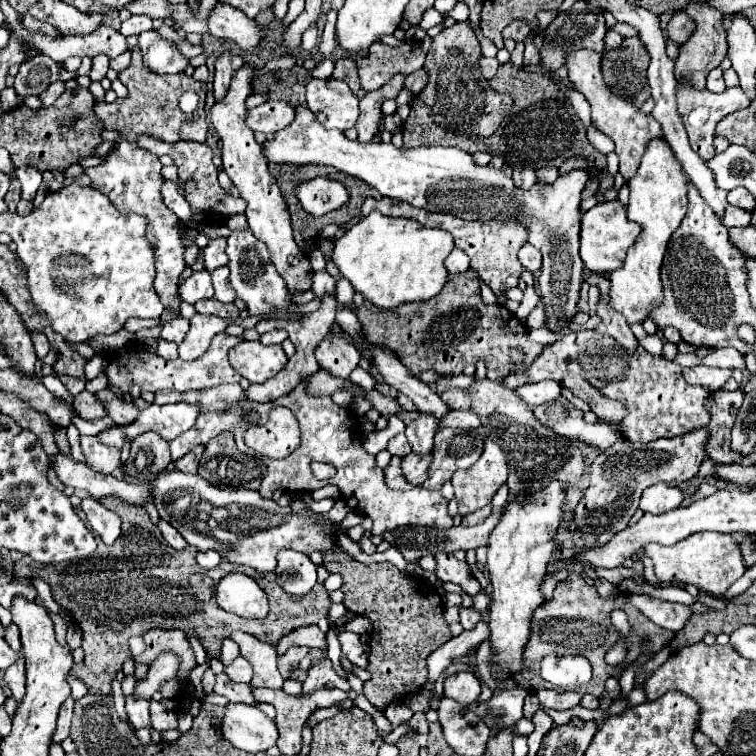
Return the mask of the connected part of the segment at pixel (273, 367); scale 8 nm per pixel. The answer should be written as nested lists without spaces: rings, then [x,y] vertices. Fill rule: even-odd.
[[[245,341],[229,351],[229,361],[249,383],[265,383],[287,365],[287,355],[281,345]]]

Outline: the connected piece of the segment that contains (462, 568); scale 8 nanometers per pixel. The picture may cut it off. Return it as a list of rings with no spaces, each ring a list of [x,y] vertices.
[[[437,553],[437,577],[441,581],[449,581],[449,583],[455,583],[455,585],[461,585],[463,593],[467,595],[477,595],[481,591],[481,585],[479,581],[471,575],[471,569],[467,563],[461,563],[457,561],[453,555],[449,553]]]

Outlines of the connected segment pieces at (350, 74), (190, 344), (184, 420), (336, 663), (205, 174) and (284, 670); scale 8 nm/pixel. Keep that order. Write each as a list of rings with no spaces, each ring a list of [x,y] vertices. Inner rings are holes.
[[[341,57],[335,61],[333,79],[345,81],[353,93],[359,93],[359,77],[357,77],[357,63],[351,57]]]
[[[195,313],[193,319],[191,319],[191,329],[189,329],[185,341],[179,345],[179,357],[183,361],[197,359],[197,357],[201,357],[207,351],[213,335],[217,335],[219,331],[225,331],[225,327],[228,327],[228,325],[240,325],[244,329],[250,329],[259,321],[258,317],[252,316],[244,319],[241,317],[237,319],[223,319],[213,317],[213,315],[199,315],[199,313]]]
[[[173,403],[173,405],[151,405],[149,409],[141,411],[137,421],[125,427],[113,427],[109,431],[99,433],[99,439],[105,445],[113,447],[123,447],[125,437],[135,439],[137,435],[145,431],[155,431],[159,433],[165,441],[173,441],[181,433],[185,433],[193,423],[197,421],[201,413],[199,405],[189,405],[189,403]]]
[[[330,629],[326,634],[326,638],[329,647],[327,649],[327,656],[332,662],[333,669],[340,677],[346,678],[346,673],[340,662],[340,658],[342,654],[341,646],[335,631]]]
[[[139,137],[137,139],[139,147],[155,153],[155,155],[169,155],[173,157],[175,161],[175,167],[177,167],[177,179],[179,179],[179,187],[183,189],[187,181],[195,181],[195,191],[187,193],[183,191],[183,197],[187,199],[187,203],[191,205],[191,209],[195,213],[201,213],[205,219],[213,219],[213,221],[219,221],[219,219],[229,219],[233,215],[239,215],[239,213],[245,213],[245,201],[243,199],[235,199],[235,197],[229,197],[221,187],[219,187],[219,181],[217,181],[217,167],[213,165],[211,161],[211,149],[205,145],[205,143],[193,143],[193,141],[181,141],[181,143],[161,143],[153,137]]]
[[[291,647],[283,657],[279,657],[279,671],[283,677],[291,675],[291,669],[299,665],[299,661],[309,653],[309,647]]]

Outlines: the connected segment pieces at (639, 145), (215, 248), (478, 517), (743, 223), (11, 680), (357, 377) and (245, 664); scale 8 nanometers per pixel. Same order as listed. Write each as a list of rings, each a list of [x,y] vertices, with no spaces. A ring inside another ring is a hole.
[[[575,51],[575,53],[571,53],[567,57],[569,81],[591,103],[591,119],[593,119],[595,127],[615,141],[615,153],[621,159],[619,173],[625,179],[631,179],[635,175],[637,167],[639,167],[641,155],[643,155],[649,139],[661,137],[663,131],[661,131],[661,125],[657,123],[657,119],[653,119],[653,115],[643,113],[641,109],[637,109],[629,101],[611,93],[611,89],[605,85],[603,75],[601,75],[601,61],[603,61],[603,53],[595,53],[595,51]]]
[[[213,239],[209,245],[203,249],[205,251],[205,269],[211,273],[217,267],[223,267],[229,263],[225,255],[225,239]]]
[[[487,505],[487,507],[483,507],[483,509],[475,511],[475,513],[465,515],[463,521],[461,521],[461,525],[479,525],[479,523],[483,523],[489,515],[491,515],[491,505]]]
[[[727,207],[725,211],[725,219],[723,219],[725,227],[749,227],[751,225],[751,213],[749,211],[741,211],[739,207]]]
[[[19,657],[7,671],[5,671],[5,685],[11,689],[11,693],[13,693],[13,697],[17,699],[17,701],[21,701],[23,699],[23,695],[25,695],[25,661],[23,661],[23,657]]]
[[[355,367],[353,371],[351,371],[351,377],[349,377],[353,383],[357,383],[357,385],[361,385],[363,389],[373,389],[375,387],[375,379],[365,371],[365,369],[361,369],[361,367]]]
[[[237,657],[231,665],[225,667],[223,671],[231,681],[235,683],[249,683],[251,681],[251,675],[253,675],[253,669],[249,667],[249,661],[245,661],[245,657]]]

